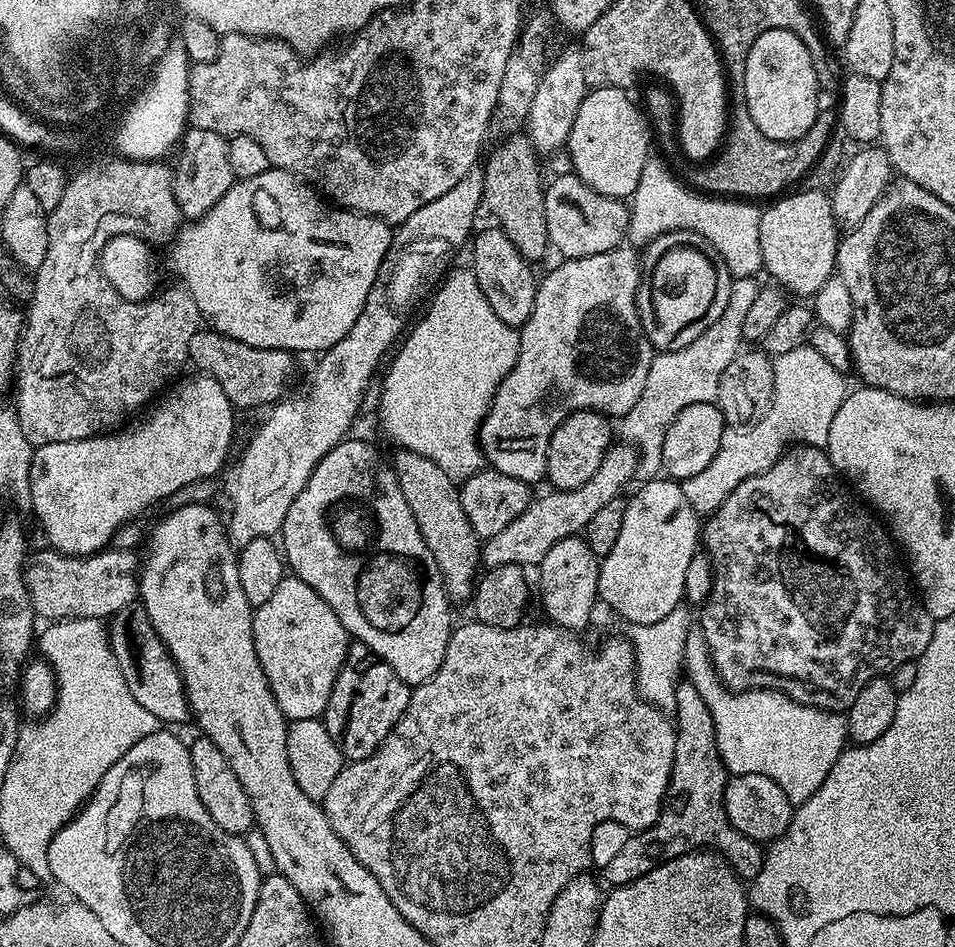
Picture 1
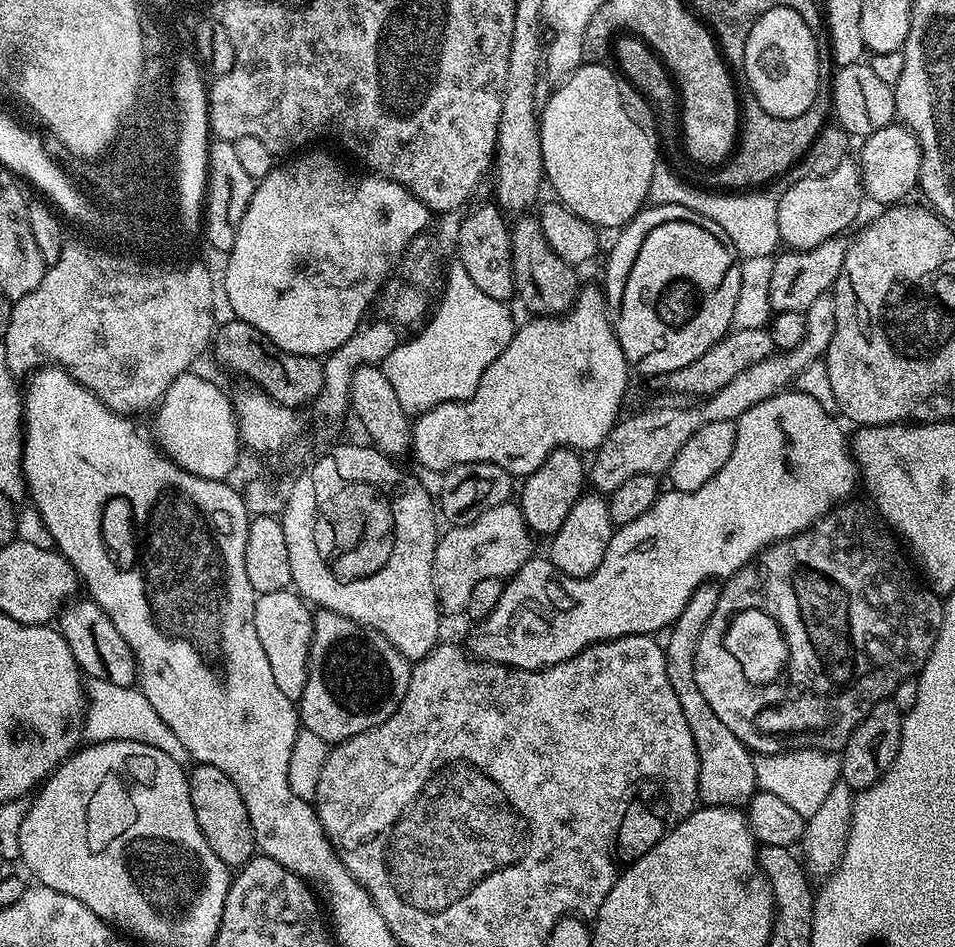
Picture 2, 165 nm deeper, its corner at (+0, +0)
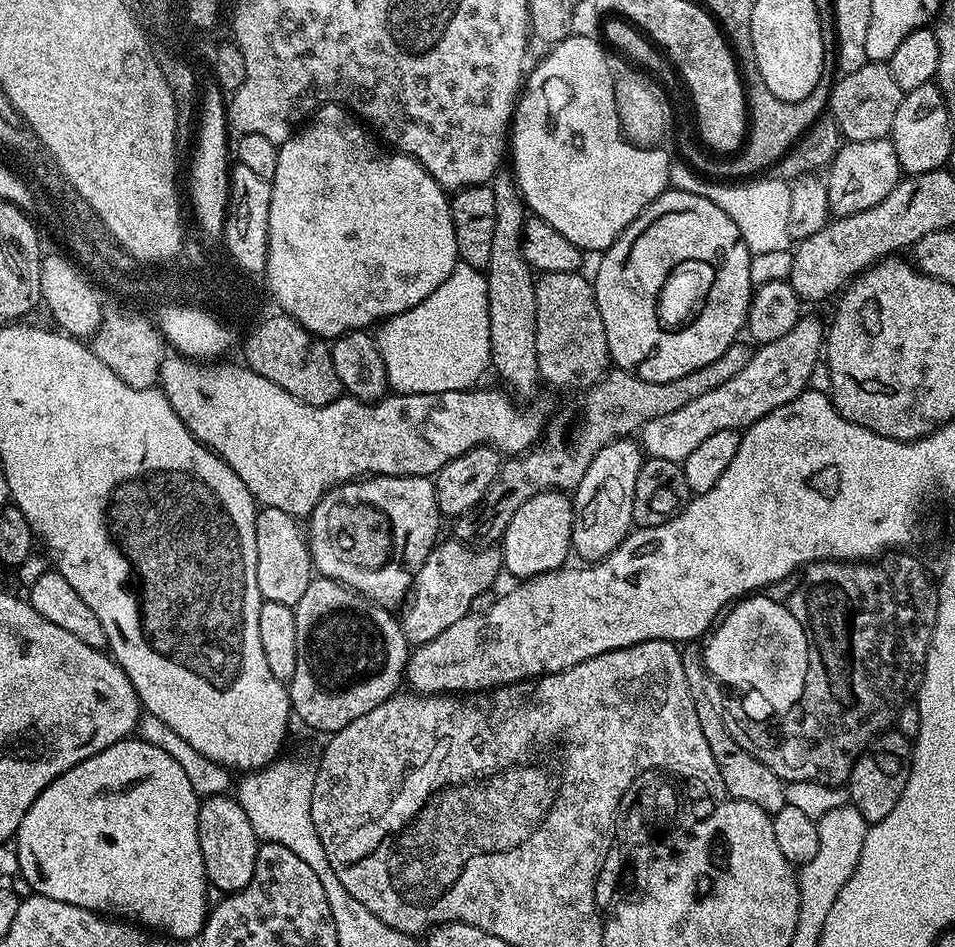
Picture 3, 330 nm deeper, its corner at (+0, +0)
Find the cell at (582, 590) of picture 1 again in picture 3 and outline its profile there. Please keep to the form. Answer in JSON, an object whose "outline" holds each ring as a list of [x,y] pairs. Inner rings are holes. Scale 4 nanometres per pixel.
{"outline":[[[625,438],[610,442],[590,462],[586,474],[582,474],[582,482],[574,490],[572,496],[572,547],[571,551],[581,556],[584,562],[599,562],[606,559],[613,550],[633,531],[632,515],[634,514],[634,484],[638,482],[638,472],[642,470],[646,456],[635,439]]]}

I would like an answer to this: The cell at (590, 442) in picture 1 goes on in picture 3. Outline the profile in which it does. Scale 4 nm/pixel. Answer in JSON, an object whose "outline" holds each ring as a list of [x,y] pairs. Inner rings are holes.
{"outline":[[[567,491],[539,492],[530,502],[522,502],[502,537],[503,571],[515,578],[531,578],[565,567],[572,547],[573,522],[572,496]]]}

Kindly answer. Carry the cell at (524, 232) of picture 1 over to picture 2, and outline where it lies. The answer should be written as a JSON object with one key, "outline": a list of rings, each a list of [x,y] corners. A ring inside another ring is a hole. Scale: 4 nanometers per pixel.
{"outline":[[[532,214],[519,217],[517,224],[511,225],[512,233],[512,277],[516,287],[516,296],[532,311],[533,317],[558,316],[568,311],[578,295],[576,284],[577,269],[568,264],[554,250],[550,250],[550,242],[546,242],[546,234],[542,234],[539,219]]]}

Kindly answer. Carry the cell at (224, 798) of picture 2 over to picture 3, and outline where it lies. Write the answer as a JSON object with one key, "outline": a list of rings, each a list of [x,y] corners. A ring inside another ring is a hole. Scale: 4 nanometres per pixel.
{"outline":[[[231,795],[210,796],[200,800],[200,809],[198,810],[198,846],[202,850],[202,862],[208,875],[209,885],[216,888],[220,894],[231,894],[240,892],[254,878],[254,862],[260,849],[261,841],[257,840],[252,825],[253,817],[249,809],[244,808],[236,800],[231,800]]]}

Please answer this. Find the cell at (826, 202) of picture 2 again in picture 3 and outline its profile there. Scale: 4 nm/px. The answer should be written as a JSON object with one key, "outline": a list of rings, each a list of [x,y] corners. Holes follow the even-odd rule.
{"outline":[[[891,139],[870,142],[853,140],[845,143],[826,172],[831,211],[836,216],[849,216],[862,210],[870,210],[870,206],[878,206],[878,202],[882,202],[882,198],[886,198],[886,194],[894,190],[901,178],[902,169]]]}

